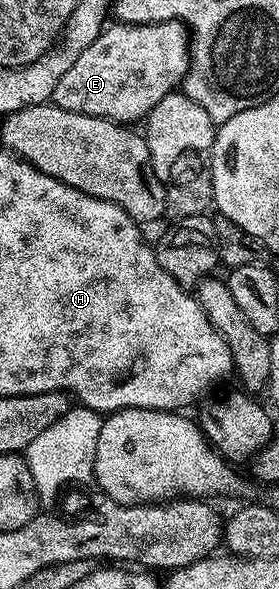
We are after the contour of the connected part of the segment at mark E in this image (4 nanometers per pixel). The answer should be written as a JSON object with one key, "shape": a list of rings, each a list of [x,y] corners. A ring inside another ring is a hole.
{"shape":[[[162,21],[156,25],[125,25],[111,23],[104,28],[80,57],[61,75],[53,91],[51,101],[65,111],[77,111],[81,115],[105,117],[120,123],[142,122],[157,103],[182,86],[183,76],[191,66],[191,35],[182,21]]]}

